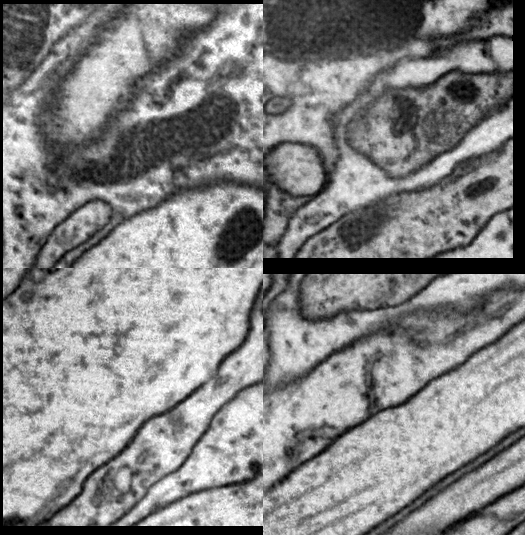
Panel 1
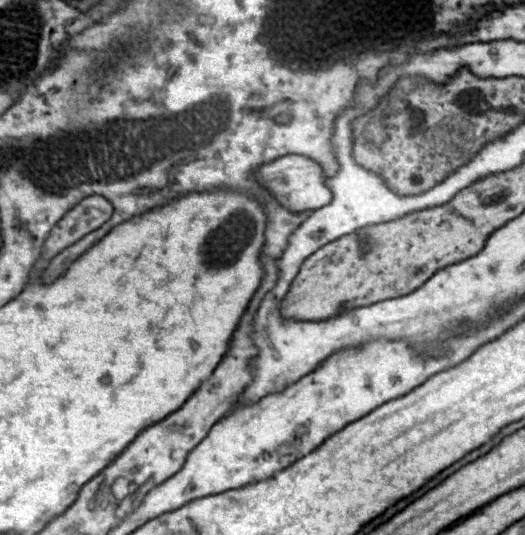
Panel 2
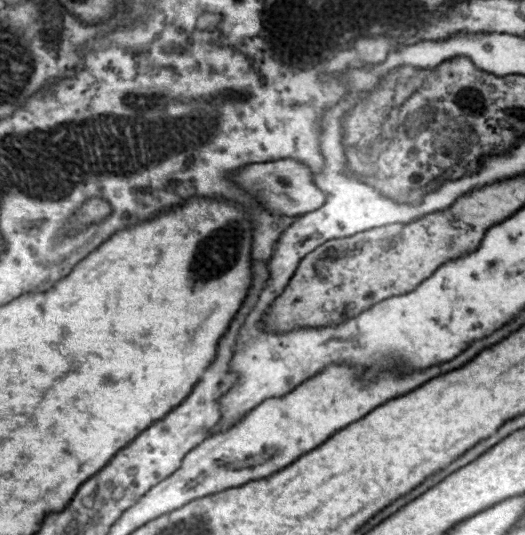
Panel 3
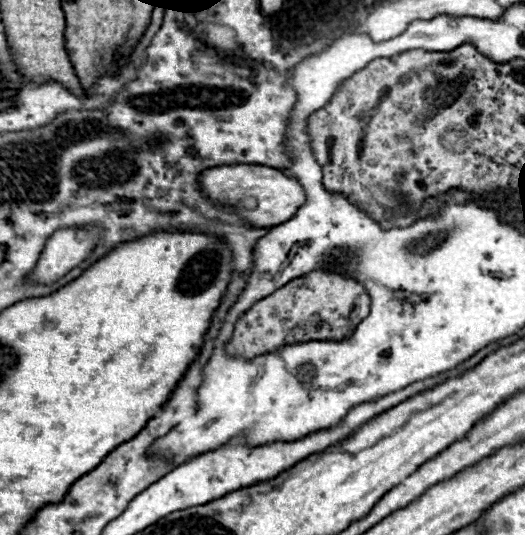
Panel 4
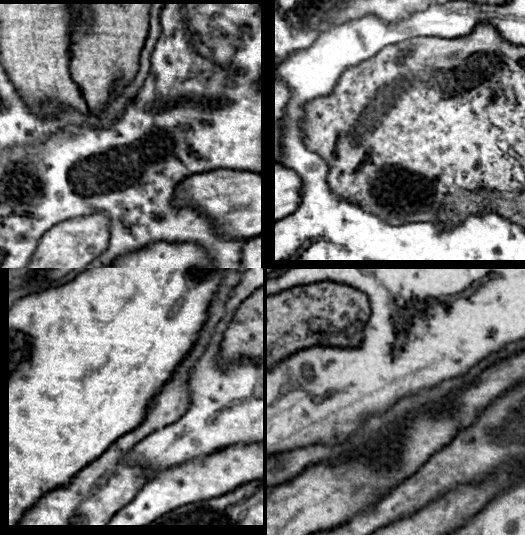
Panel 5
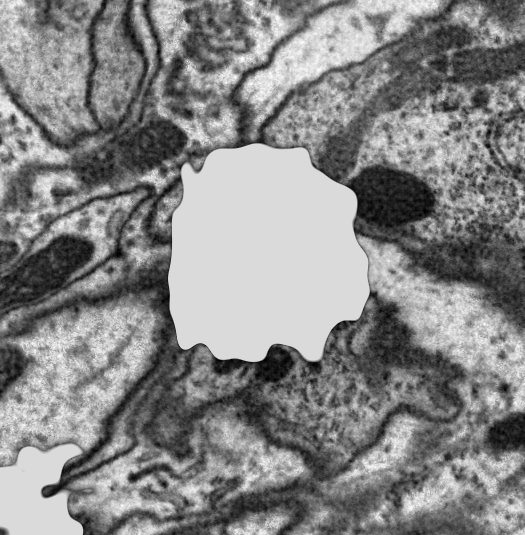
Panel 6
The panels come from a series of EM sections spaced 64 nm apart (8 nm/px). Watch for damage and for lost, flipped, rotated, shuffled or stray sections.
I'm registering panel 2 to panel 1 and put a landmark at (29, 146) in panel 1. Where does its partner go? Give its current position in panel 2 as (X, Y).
(27, 142)

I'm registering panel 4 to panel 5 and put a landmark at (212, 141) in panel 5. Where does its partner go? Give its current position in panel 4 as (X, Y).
(214, 137)

